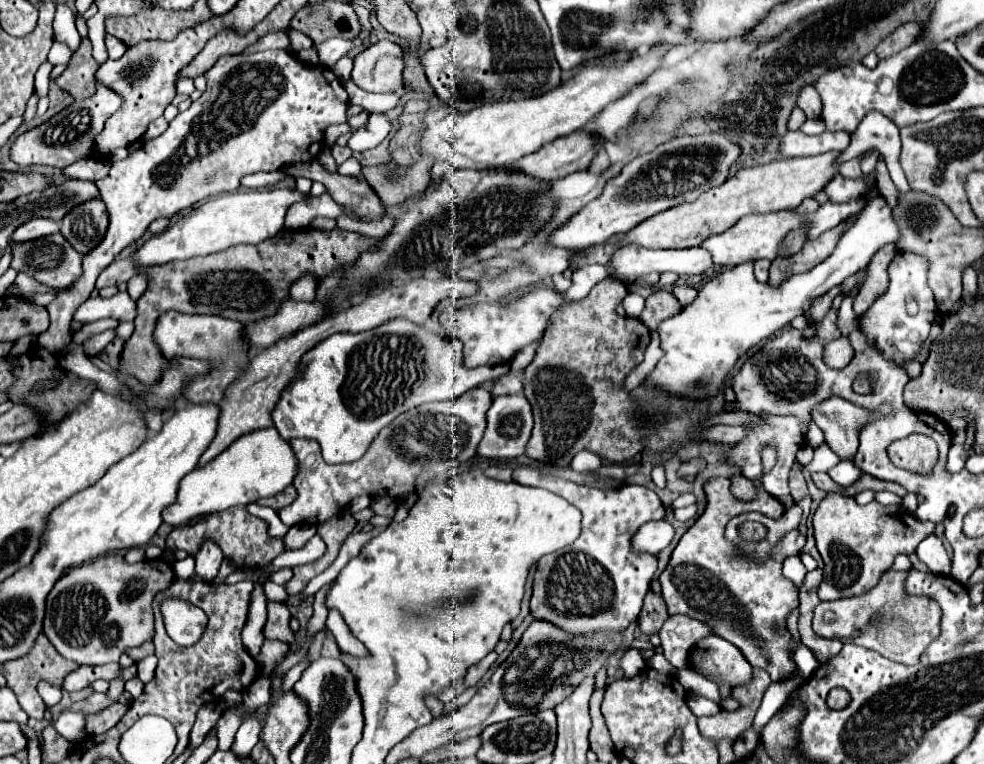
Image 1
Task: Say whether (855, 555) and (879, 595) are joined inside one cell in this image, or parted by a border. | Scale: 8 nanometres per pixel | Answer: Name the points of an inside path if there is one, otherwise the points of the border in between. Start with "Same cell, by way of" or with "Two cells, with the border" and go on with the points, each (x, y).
Two cells, with the border (836, 600), (852, 599), (854, 596), (865, 594), (868, 590), (872, 590), (874, 586), (878, 585), (884, 572), (889, 571)

